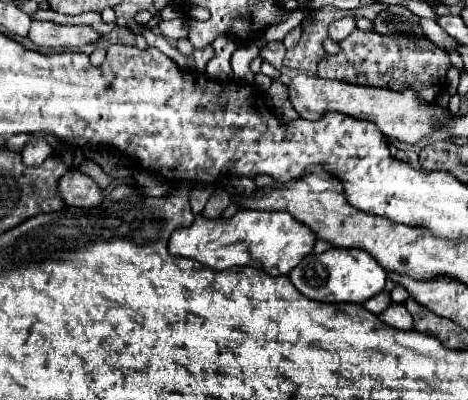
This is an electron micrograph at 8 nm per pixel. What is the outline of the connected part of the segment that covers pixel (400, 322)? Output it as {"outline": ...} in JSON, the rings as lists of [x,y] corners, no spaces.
{"outline":[[[391,303],[391,305],[379,315],[379,319],[385,321],[387,325],[395,327],[395,329],[405,329],[405,331],[413,329],[413,319],[411,319],[411,315],[407,313],[407,309],[405,309],[403,303]]]}

